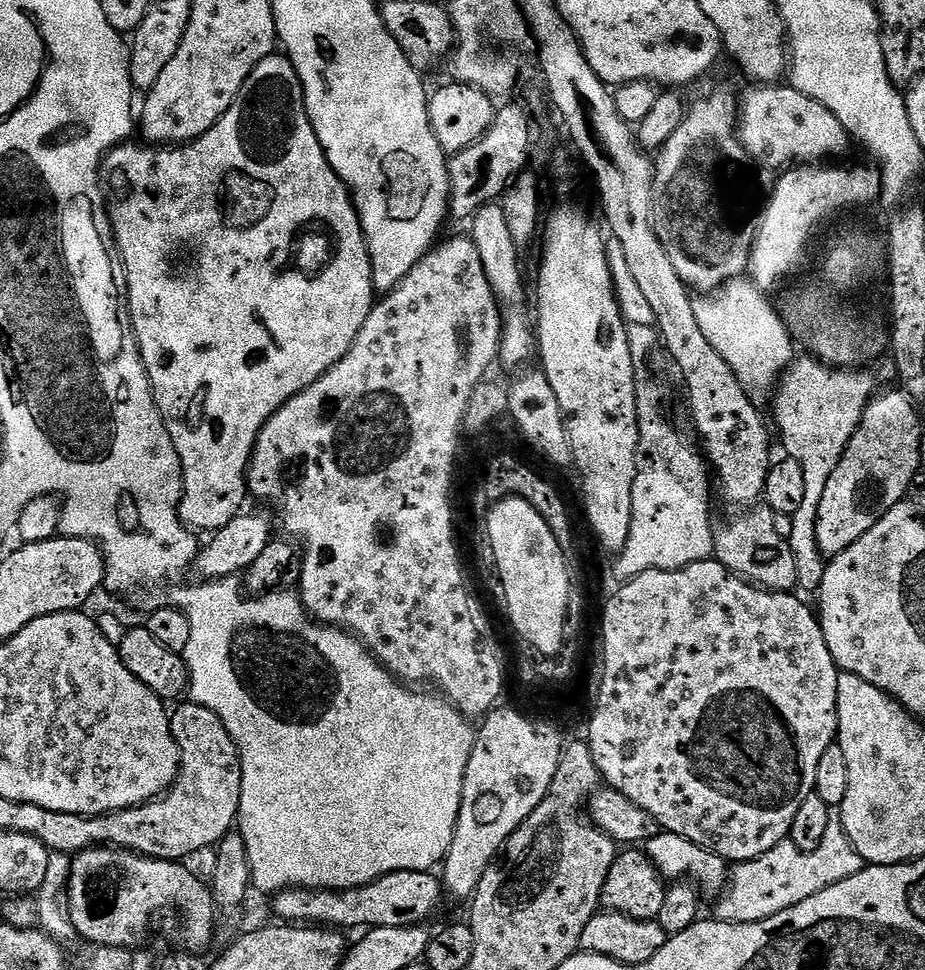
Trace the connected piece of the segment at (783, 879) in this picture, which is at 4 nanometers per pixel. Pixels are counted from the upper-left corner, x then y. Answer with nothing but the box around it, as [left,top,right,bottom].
[715,814,866,924]

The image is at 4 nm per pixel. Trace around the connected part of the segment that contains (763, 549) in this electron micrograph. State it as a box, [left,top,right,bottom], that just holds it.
[714,510,798,592]

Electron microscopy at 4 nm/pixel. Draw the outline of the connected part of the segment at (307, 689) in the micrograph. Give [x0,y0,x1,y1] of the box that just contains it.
[167,576,474,894]

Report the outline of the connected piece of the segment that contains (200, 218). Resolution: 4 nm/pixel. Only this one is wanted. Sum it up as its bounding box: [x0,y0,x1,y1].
[100,54,374,534]

